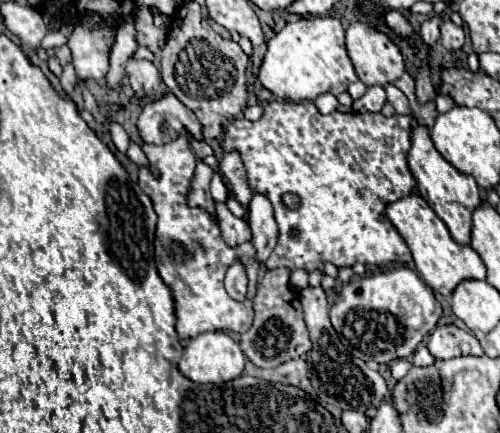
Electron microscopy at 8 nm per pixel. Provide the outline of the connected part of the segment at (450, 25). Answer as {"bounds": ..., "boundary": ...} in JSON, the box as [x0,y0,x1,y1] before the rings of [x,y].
{"bounds":[441,21,465,51],"boundary":[[[443,21],[443,25],[441,25],[441,43],[449,51],[459,51],[465,43],[463,27],[457,27],[453,21]]]}

